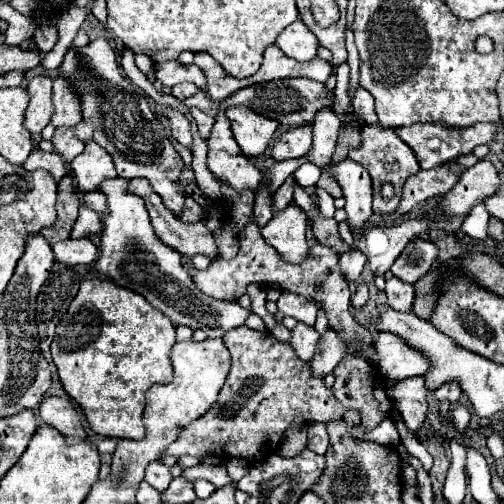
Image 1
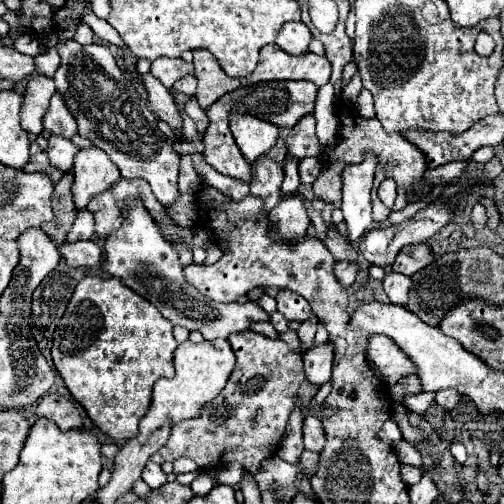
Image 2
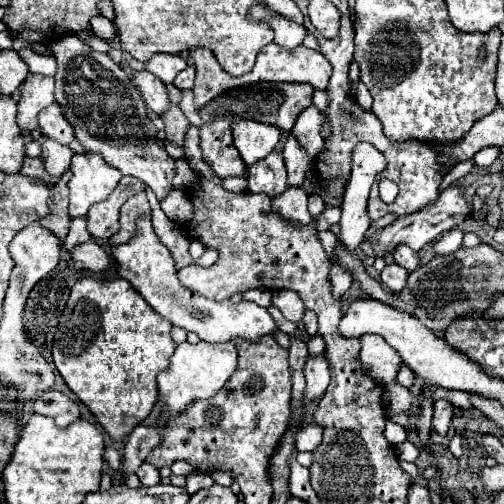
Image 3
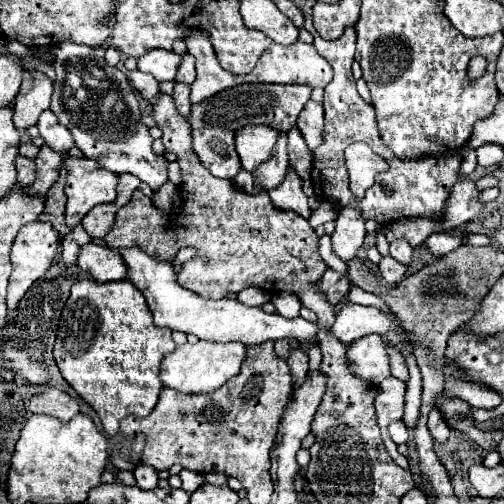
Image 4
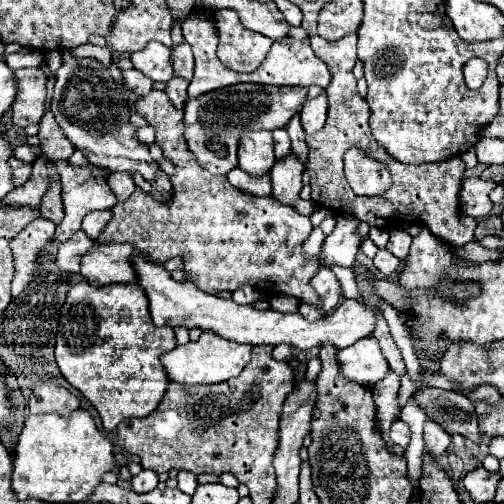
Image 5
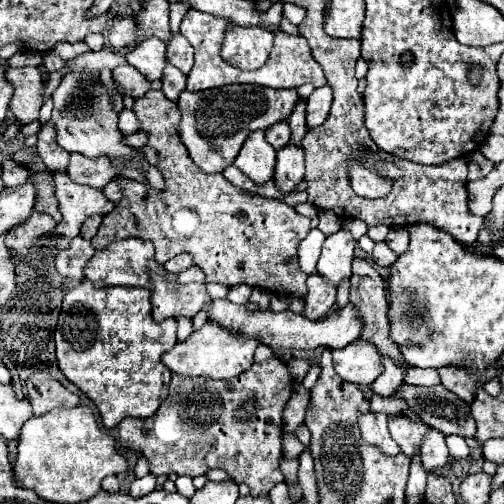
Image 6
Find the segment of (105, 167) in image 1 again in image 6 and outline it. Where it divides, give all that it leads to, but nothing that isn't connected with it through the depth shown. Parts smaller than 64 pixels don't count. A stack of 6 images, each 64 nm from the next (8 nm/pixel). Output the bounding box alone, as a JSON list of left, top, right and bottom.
[38,172,114,258]

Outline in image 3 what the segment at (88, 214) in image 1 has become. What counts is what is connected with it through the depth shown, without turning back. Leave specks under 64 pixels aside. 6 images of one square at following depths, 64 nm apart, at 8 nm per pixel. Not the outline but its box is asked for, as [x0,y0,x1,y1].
[64,216,92,252]

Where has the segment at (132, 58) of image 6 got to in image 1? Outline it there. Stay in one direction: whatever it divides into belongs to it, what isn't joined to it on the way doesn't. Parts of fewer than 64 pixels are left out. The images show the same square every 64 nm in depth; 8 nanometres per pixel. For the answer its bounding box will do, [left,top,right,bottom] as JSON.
[154,60,206,88]

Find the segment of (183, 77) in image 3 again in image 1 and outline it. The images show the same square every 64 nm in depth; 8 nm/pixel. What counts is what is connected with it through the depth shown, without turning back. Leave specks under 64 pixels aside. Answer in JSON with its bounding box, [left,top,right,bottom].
[172,82,198,100]

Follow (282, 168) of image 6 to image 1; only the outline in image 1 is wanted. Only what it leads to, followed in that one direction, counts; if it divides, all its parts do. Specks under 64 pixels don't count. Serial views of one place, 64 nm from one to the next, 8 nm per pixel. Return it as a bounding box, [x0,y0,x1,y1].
[262,202,308,262]

